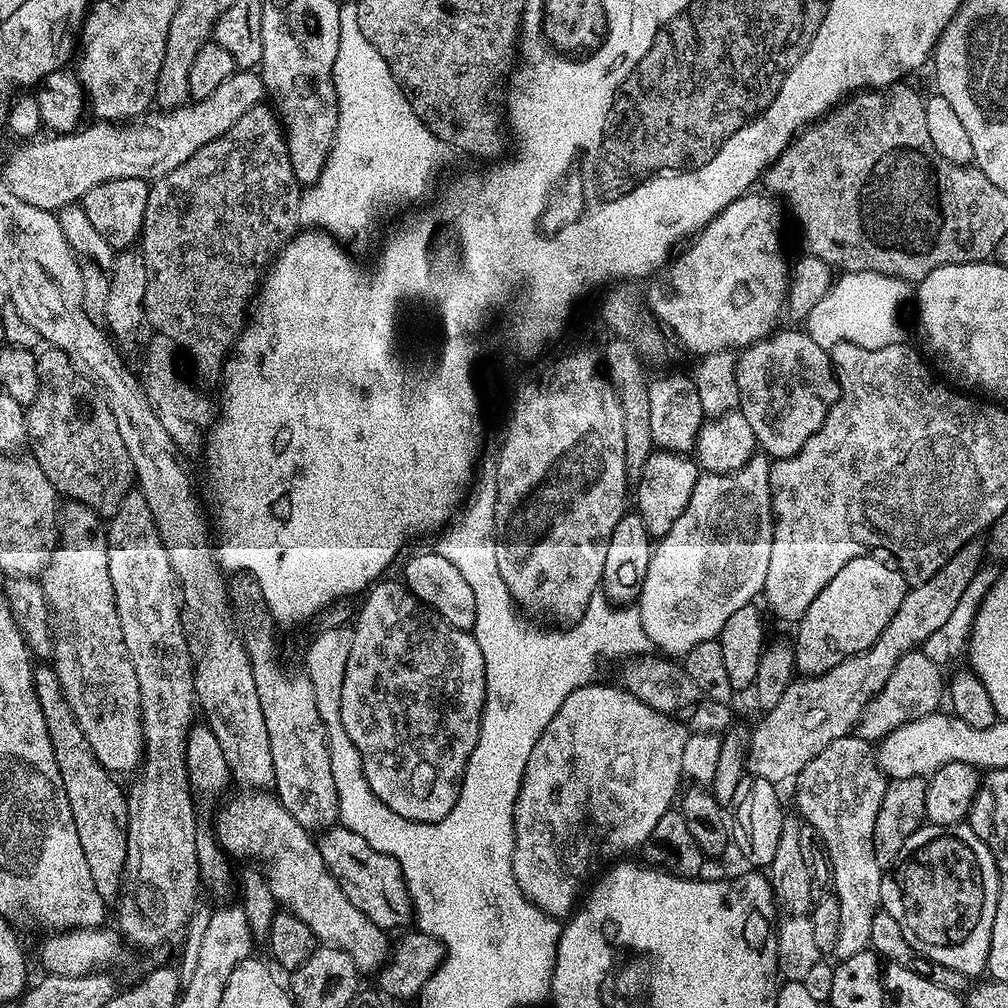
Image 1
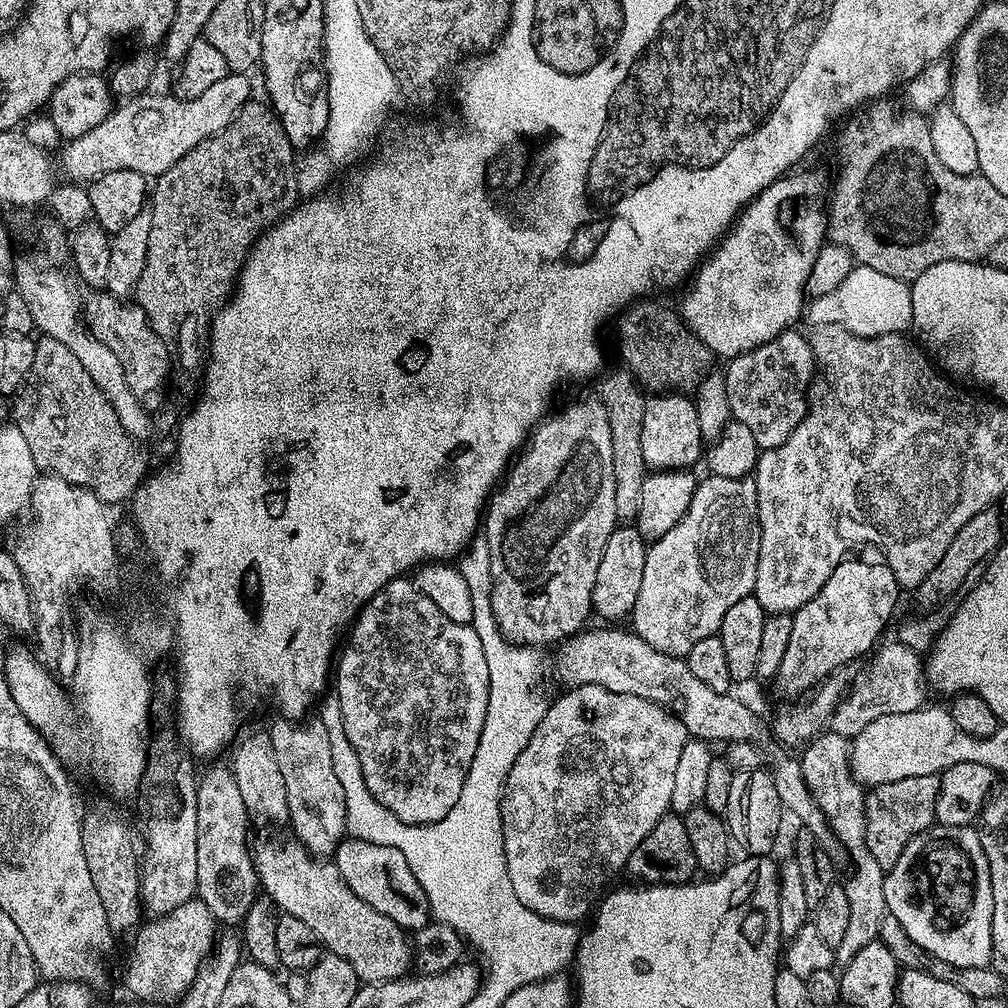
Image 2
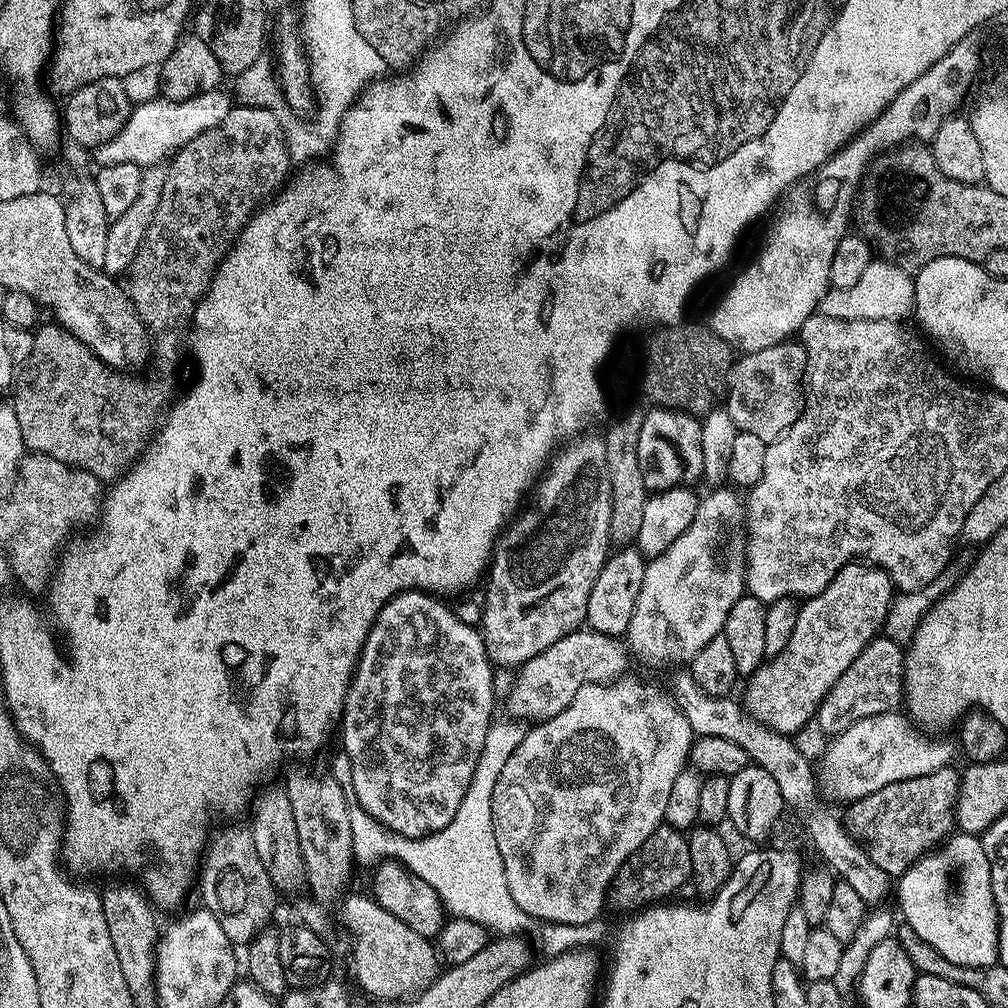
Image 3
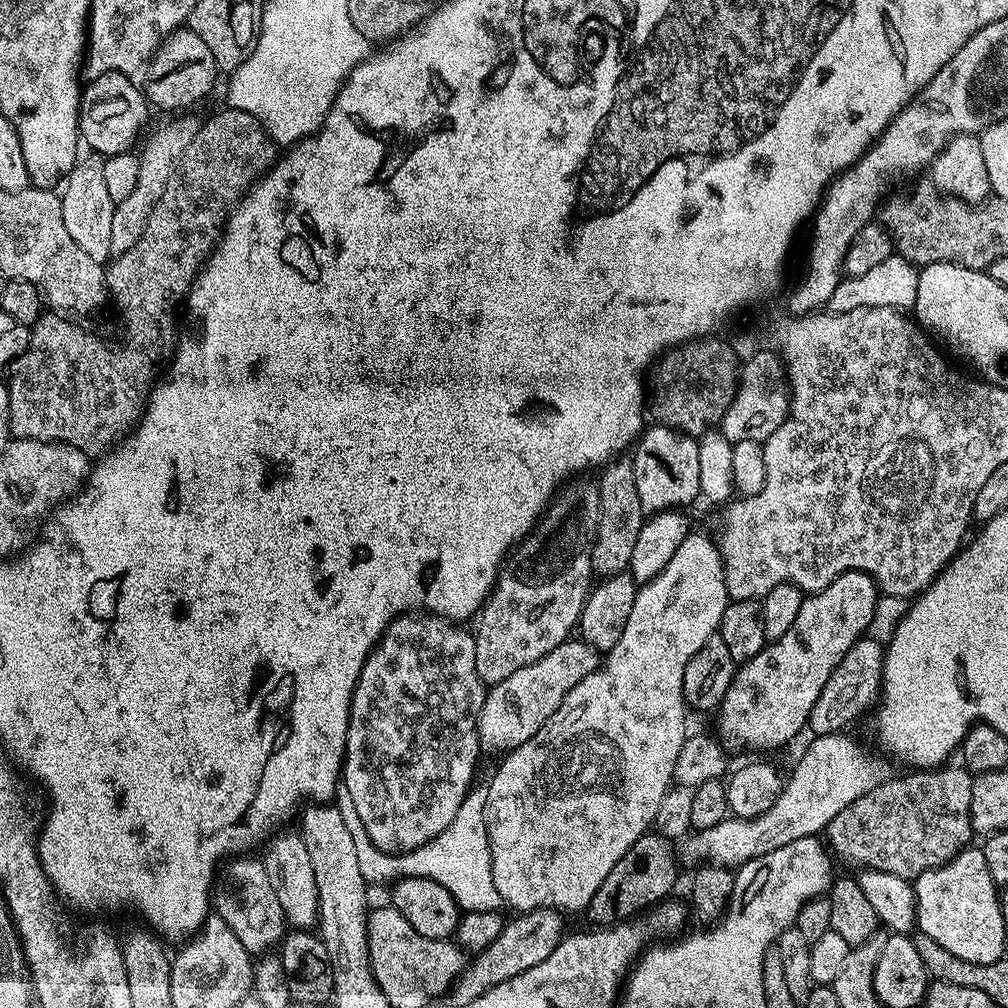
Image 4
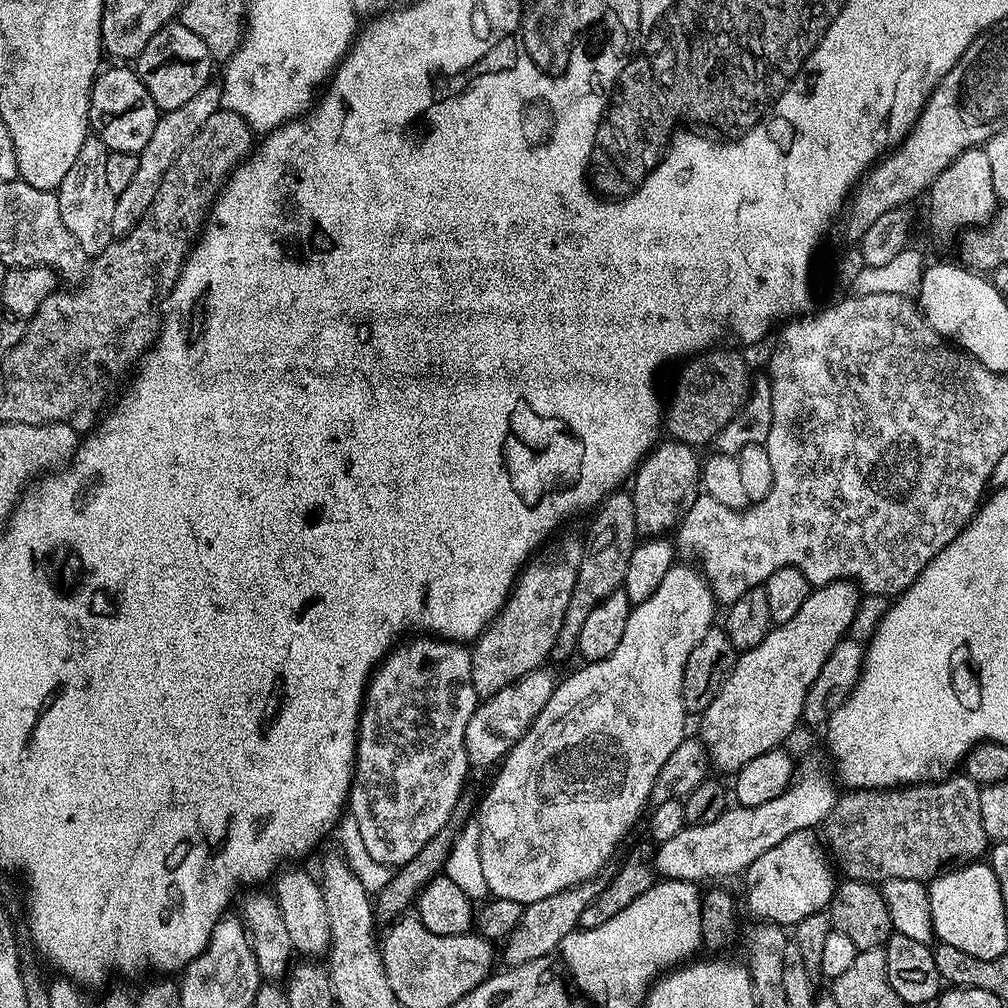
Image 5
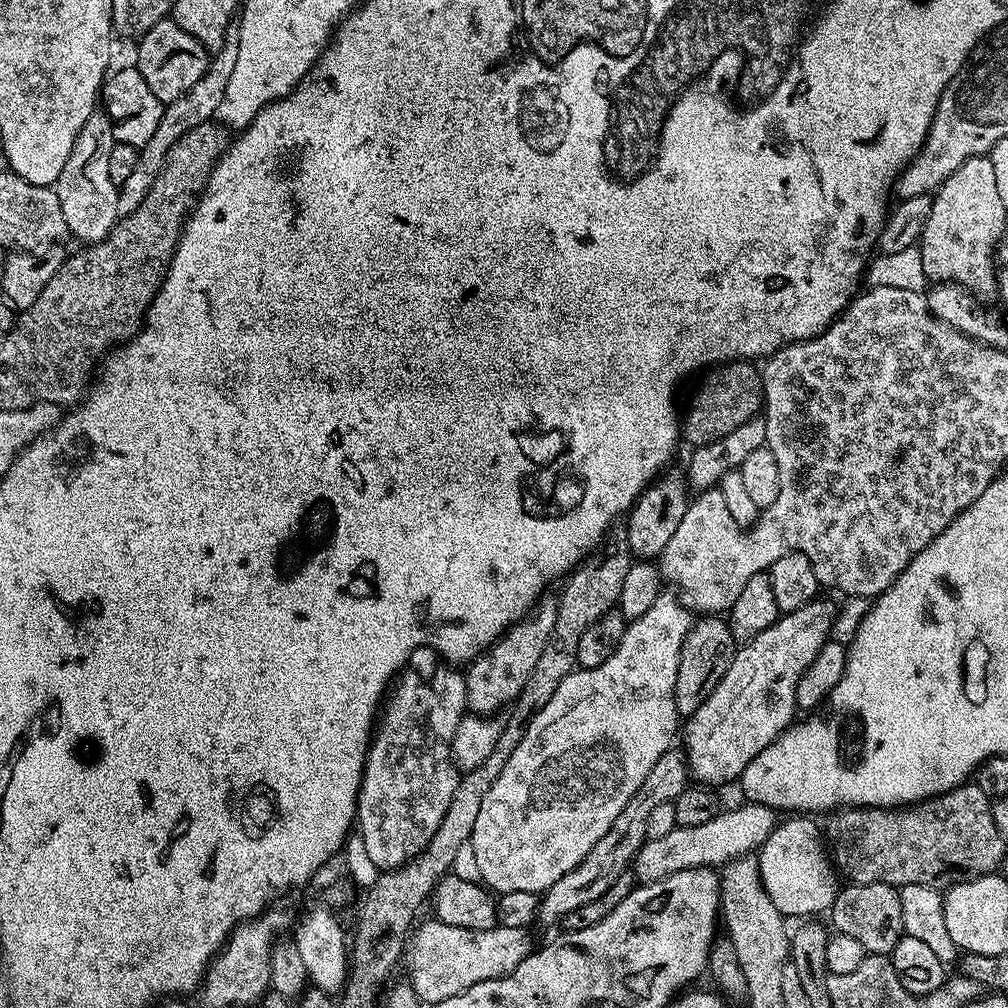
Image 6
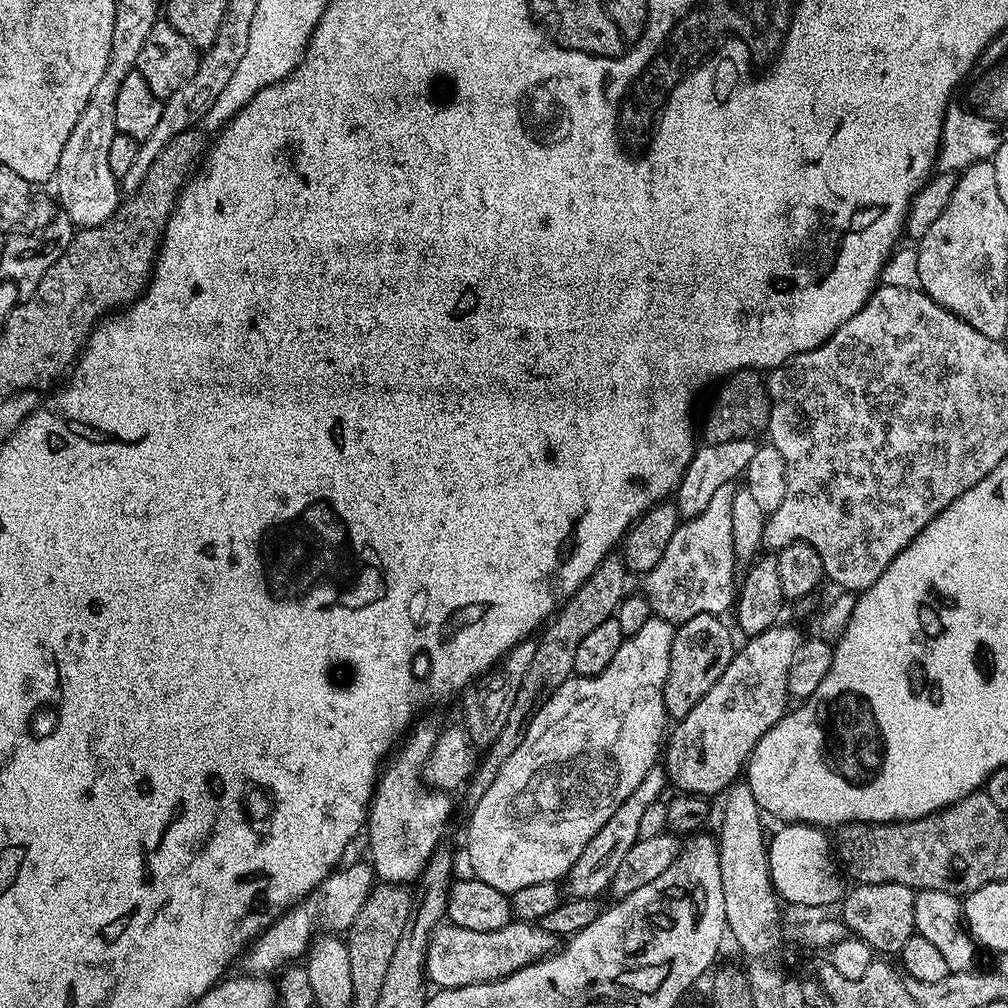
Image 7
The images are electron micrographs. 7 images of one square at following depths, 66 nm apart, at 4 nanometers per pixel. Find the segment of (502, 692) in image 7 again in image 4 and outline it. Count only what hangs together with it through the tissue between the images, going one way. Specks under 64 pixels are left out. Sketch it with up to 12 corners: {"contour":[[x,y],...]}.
{"contour":[[599,483],[561,487],[478,613],[485,686],[577,631]]}

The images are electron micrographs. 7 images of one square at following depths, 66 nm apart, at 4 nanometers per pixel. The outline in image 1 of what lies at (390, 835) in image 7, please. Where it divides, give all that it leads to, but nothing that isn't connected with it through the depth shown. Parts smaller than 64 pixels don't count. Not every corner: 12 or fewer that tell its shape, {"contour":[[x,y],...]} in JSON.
{"contour":[[444,620],[436,672],[344,672],[370,790],[433,824],[458,802],[487,674]]}

